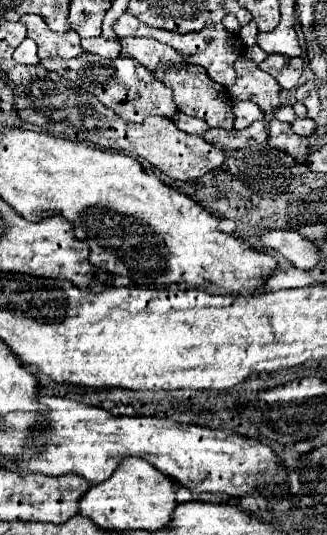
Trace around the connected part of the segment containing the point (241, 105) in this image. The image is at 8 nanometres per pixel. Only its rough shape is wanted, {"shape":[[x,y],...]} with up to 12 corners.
{"shape":[[251,102],[233,104],[235,128],[247,128],[263,118],[263,110]]}

